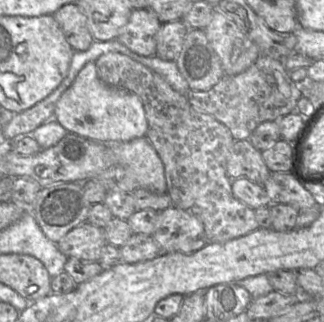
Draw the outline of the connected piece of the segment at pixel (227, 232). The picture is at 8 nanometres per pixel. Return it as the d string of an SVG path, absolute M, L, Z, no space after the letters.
M190 107L186 118L171 128L147 130L146 138L156 150L164 165L167 193L174 207L196 216L203 224L208 243L226 242L244 236L259 228L255 210L237 199L231 189L231 182L226 172L228 154L235 142L230 130L213 116L196 111Z

